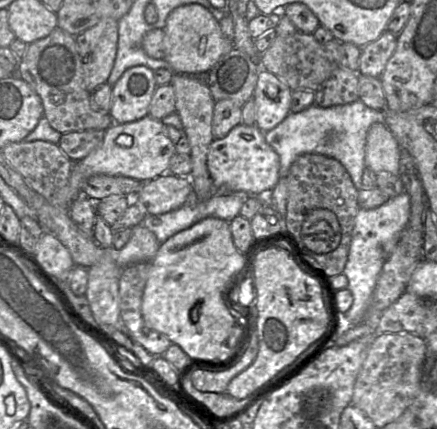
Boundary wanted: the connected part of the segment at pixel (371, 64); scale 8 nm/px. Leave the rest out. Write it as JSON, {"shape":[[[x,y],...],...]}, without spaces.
{"shape":[[[385,30],[379,38],[362,47],[358,72],[361,75],[380,78],[396,48],[396,40],[392,32]]]}

